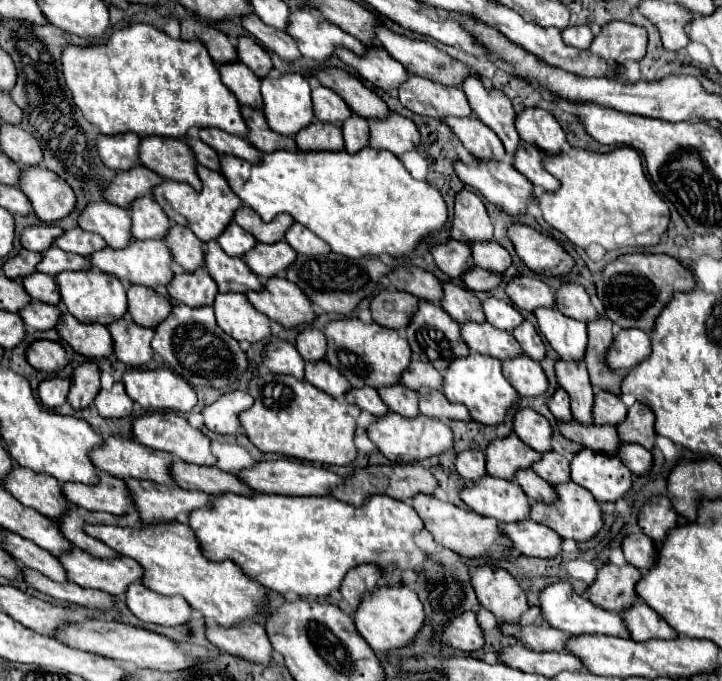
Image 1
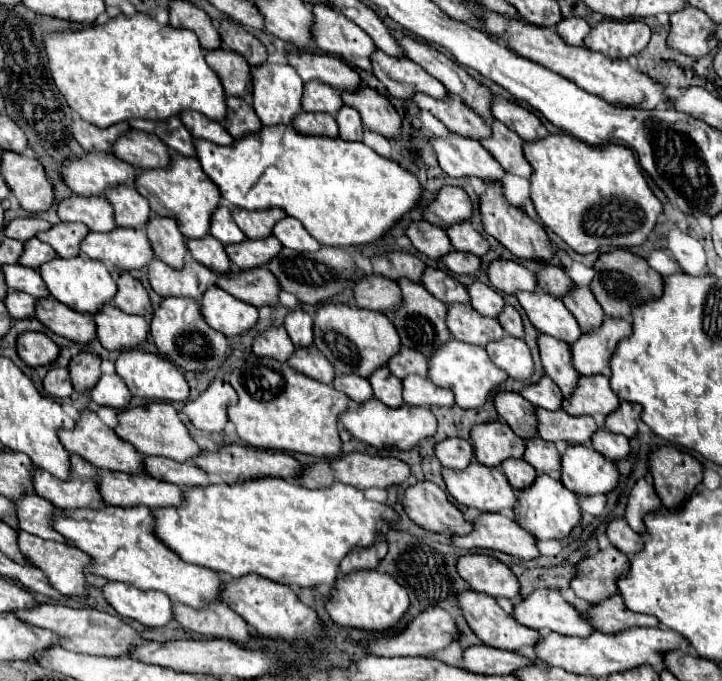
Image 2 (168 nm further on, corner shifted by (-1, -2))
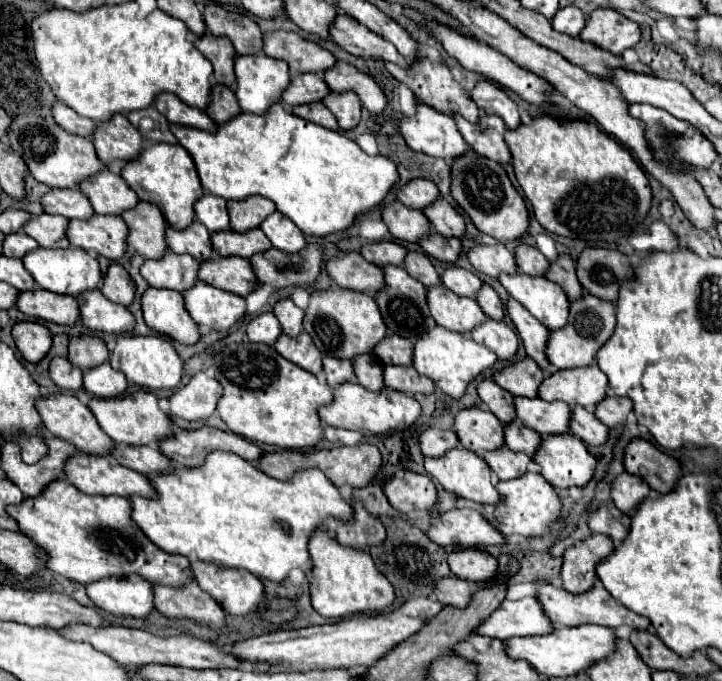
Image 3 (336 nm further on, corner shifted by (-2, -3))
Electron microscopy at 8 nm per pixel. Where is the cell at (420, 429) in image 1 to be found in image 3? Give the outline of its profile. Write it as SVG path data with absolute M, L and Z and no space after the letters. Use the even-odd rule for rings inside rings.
M346 382L336 390L334 402L320 408L318 414L324 424L330 424L334 428L356 430L362 436L388 436L392 432L400 432L400 430L406 430L408 426L412 426L420 418L422 408L412 396L406 396L402 392L384 388L382 392L374 394L366 388L362 388L360 384Z

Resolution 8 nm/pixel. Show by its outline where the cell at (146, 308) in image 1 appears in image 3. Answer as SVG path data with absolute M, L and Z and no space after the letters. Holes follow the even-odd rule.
M112 264L106 272L106 276L104 276L102 294L110 302L130 306L132 300L134 300L134 292L136 292L136 284L130 278L130 274L120 264Z

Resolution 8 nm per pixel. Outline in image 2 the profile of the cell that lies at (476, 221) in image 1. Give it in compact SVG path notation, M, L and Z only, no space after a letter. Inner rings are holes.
M441 187L433 203L423 209L423 219L445 229L451 223L471 219L471 213L473 213L473 205L463 189Z

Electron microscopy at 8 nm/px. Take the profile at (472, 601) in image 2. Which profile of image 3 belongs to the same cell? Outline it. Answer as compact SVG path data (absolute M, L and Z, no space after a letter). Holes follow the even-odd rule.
M450 576L450 578L438 582L436 594L438 594L438 600L440 600L444 606L466 608L466 604L468 604L468 602L472 600L472 596L474 596L474 588L472 588L466 580L460 580L460 578L456 578L456 576Z

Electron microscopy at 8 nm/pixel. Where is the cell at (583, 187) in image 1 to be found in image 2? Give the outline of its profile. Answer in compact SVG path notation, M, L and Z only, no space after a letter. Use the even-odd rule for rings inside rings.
M559 133L523 143L523 155L533 167L529 181L531 181L531 201L537 209L537 215L541 217L545 227L559 235L577 253L593 253L603 247L629 249L641 245L653 231L657 217L663 211L663 205L649 189L633 157L633 151L623 145L609 143L605 147L593 147L587 145L585 141L579 141L573 135Z

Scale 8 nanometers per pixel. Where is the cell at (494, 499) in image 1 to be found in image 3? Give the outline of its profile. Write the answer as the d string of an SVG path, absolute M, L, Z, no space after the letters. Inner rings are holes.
M458 446L458 448L452 448L448 450L442 458L426 458L424 462L424 468L426 472L436 478L448 492L460 496L460 498L466 498L466 500L472 500L476 504L496 504L500 500L498 496L498 490L494 488L492 484L492 472L490 472L490 466L486 464L486 460L482 456L476 456L474 452Z

